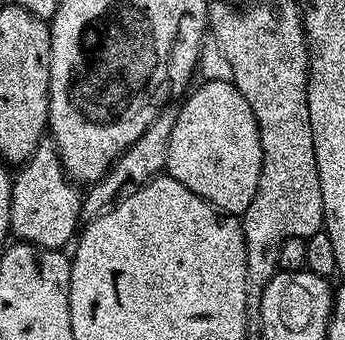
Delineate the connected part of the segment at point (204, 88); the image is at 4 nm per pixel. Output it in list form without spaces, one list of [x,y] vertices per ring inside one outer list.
[[[207,80],[198,85],[184,97],[185,105],[177,112],[165,172],[222,213],[243,214],[255,198],[261,173],[257,119],[232,82]]]

